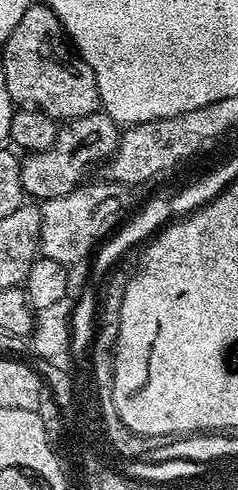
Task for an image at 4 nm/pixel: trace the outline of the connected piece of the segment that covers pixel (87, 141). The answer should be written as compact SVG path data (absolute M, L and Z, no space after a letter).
M104 110L68 121L58 127L55 142L42 152L28 153L20 161L22 190L26 197L44 202L71 194L86 179L92 164L100 165L113 155L119 139L119 125Z

